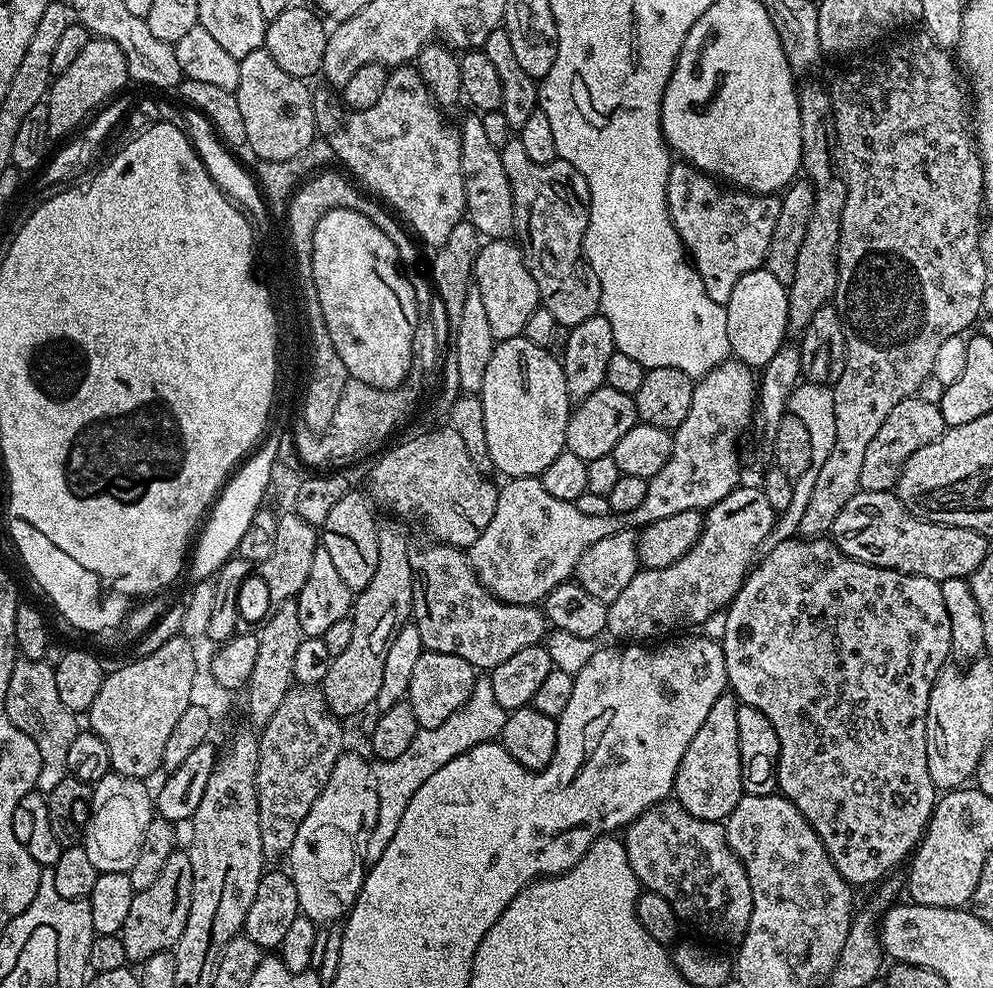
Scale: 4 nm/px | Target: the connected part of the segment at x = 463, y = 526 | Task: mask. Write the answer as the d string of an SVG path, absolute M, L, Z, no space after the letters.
M441 426L425 436L404 440L394 445L389 452L382 453L380 461L373 466L368 476L367 491L379 507L381 504L389 508L394 515L401 516L396 517L401 521L424 519L433 541L467 550L474 542L478 542L478 538L482 538L486 526L490 526L490 518L494 518L494 506L498 506L500 488L492 485L488 479L485 473L478 470L478 466L474 466L474 462L470 462L470 454L466 454L466 445L462 443L458 430Z

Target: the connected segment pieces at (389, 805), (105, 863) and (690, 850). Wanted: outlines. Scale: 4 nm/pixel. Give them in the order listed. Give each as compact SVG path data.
M477 679L468 701L454 714L450 714L450 718L446 718L442 726L421 728L418 734L414 734L414 742L410 742L410 747L399 758L381 760L375 765L378 814L367 829L366 839L362 844L362 855L369 865L378 862L378 858L382 858L382 850L390 846L390 838L394 838L398 822L402 822L402 814L406 814L406 806L410 806L410 798L418 794L418 786L422 786L422 782L426 782L430 774L442 770L446 762L454 762L458 754L466 754L466 750L479 744L493 743L499 737L507 717L508 713L502 706L498 706L494 698L491 679Z
M109 770L92 789L92 813L88 825L84 828L82 847L86 850L91 864L101 872L129 872L138 858L138 850L142 850L142 838L146 826L154 819L154 796L148 792L144 780L134 780L129 776L120 776L117 772Z
M669 798L660 801L650 811L643 812L635 822L629 824L622 839L626 854L630 858L630 870L634 870L647 891L662 894L662 898L666 898L679 921L714 934L724 944L739 945L750 926L752 891L750 878L746 878L742 862L728 844L728 833L723 823L694 818L690 810L682 807L676 799Z

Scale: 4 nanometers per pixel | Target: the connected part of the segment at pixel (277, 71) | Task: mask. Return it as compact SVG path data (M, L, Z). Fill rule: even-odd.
M264 47L239 61L235 94L246 126L247 150L253 152L256 160L286 162L286 158L294 158L294 154L305 150L318 136L309 85L286 74Z

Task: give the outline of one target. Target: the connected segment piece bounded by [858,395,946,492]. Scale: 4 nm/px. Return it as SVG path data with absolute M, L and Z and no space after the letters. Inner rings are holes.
M919 395L898 402L898 406L894 406L894 410L886 414L886 422L882 422L882 427L878 434L874 434L874 439L866 450L866 458L862 461L862 475L858 478L860 491L893 491L910 454L914 454L914 450L922 450L922 446L938 439L944 433L945 427L939 404L922 402Z

